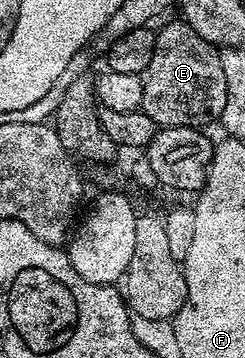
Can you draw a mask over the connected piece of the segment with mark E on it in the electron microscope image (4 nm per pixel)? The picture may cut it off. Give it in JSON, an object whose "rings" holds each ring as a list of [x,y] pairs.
{"rings":[[[183,19],[159,26],[154,59],[143,73],[140,112],[150,115],[157,127],[208,127],[226,107],[226,71],[222,71],[217,46],[206,43]]]}

